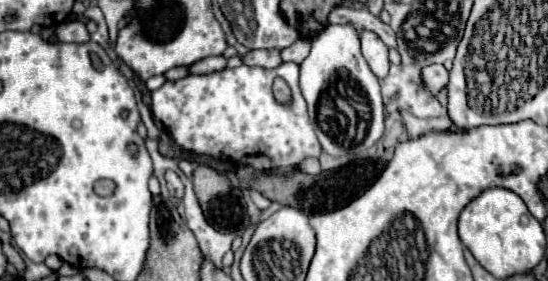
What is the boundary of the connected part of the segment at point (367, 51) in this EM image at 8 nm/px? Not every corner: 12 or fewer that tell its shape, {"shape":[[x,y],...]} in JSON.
{"shape":[[360,34],[362,56],[378,78],[388,76],[388,48],[374,34]]}

